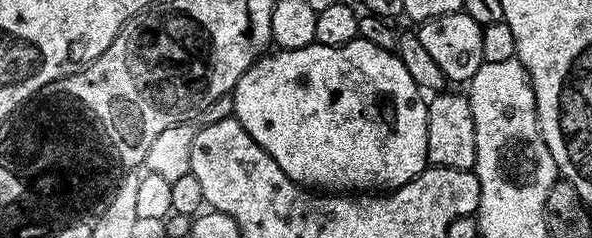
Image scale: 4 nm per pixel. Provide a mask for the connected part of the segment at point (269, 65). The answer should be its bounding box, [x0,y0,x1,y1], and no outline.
[232,39,429,195]

